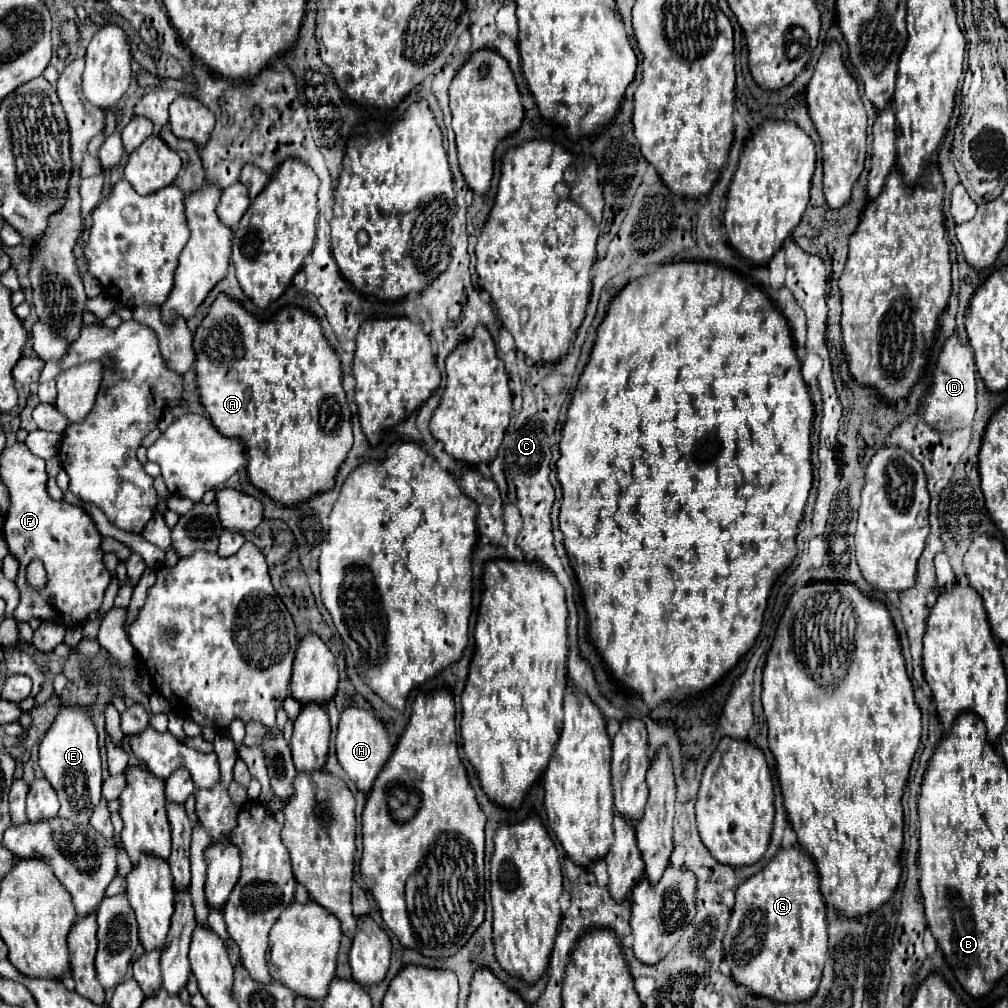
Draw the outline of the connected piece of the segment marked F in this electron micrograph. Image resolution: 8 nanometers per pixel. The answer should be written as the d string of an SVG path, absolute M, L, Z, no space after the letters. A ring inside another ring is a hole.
M13 444L3 450L1 454L1 480L9 490L11 496L11 510L5 518L5 540L9 544L9 552L19 562L19 574L15 578L15 586L21 594L19 606L13 612L13 620L17 622L31 622L33 618L41 622L53 622L63 628L77 628L85 624L93 610L99 610L103 602L103 594L109 586L109 570L103 566L103 550L101 550L102 535L89 514L83 508L71 506L67 502L55 502L47 494L47 472L45 460L33 456L25 444ZM41 560L47 572L47 586L41 592L35 592L25 582L25 568L29 562Z

